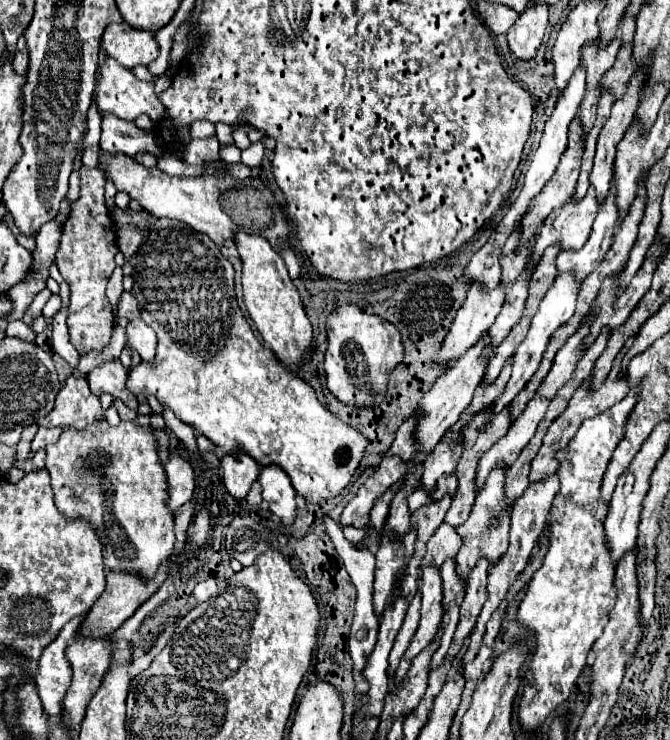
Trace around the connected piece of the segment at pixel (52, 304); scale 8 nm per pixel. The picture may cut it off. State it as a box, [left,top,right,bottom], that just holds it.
[42,294,62,318]

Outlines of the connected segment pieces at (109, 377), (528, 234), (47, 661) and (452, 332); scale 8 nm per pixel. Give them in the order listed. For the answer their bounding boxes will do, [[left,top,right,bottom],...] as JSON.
[[86,360,138,410],[520,116,584,246],[36,616,82,716],[434,284,504,370]]

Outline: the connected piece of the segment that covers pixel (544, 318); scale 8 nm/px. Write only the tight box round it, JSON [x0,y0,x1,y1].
[490,274,578,418]

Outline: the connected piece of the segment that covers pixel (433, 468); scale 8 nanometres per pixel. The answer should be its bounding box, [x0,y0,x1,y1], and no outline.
[420,422,462,494]

